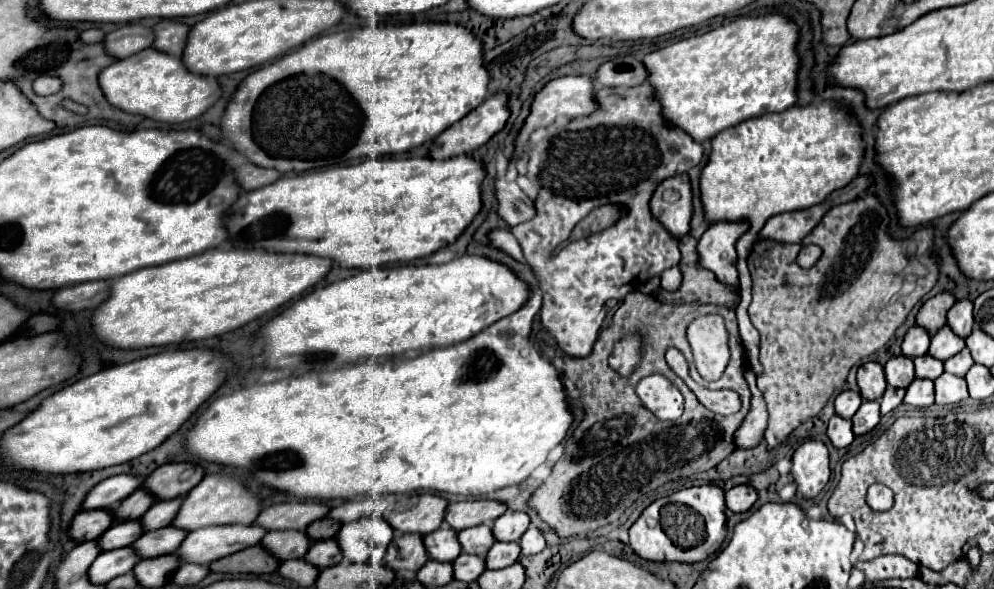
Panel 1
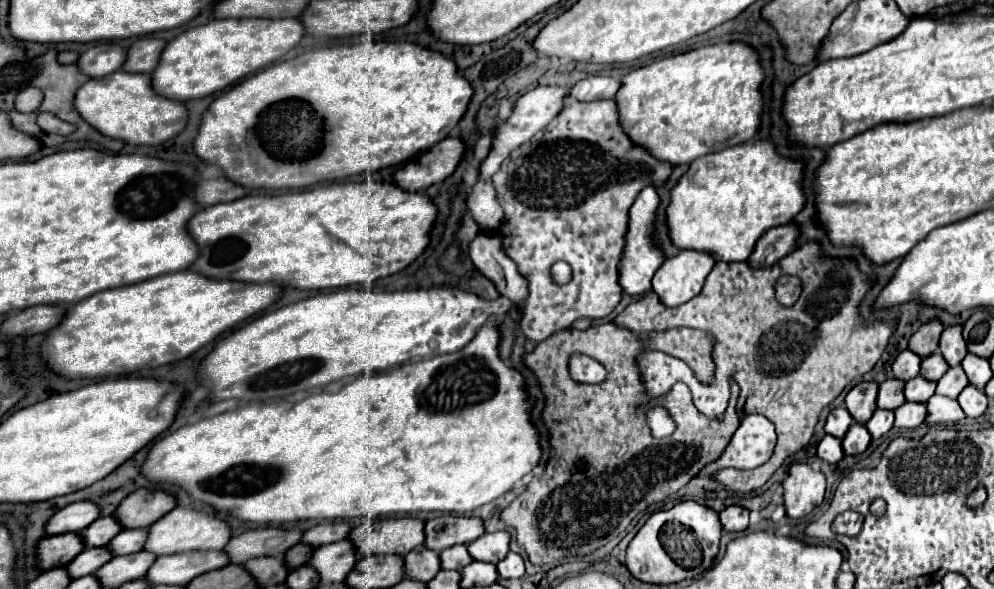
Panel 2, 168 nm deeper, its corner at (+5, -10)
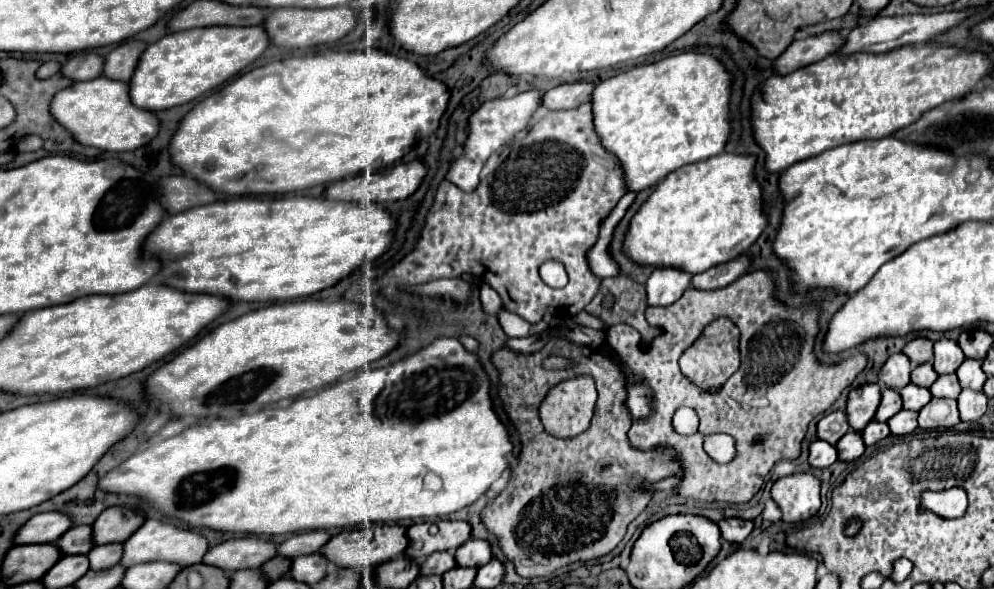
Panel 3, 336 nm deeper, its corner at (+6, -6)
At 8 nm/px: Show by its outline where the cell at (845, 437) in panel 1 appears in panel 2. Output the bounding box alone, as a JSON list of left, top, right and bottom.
[818,435,844,463]

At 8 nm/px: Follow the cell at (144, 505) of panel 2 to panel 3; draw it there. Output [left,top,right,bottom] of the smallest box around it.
[93,507,145,543]

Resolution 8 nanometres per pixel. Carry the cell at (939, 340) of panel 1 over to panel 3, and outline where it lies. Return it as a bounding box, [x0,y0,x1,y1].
[911,363,937,387]

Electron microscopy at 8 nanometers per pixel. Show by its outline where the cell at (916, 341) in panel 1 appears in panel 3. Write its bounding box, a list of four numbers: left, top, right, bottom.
[879,353,913,389]

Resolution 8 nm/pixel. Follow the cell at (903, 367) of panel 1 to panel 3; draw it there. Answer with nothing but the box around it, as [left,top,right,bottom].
[875,389,903,421]

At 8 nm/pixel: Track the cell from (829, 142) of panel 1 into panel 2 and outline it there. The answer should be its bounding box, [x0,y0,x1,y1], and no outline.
[666,139,804,261]

